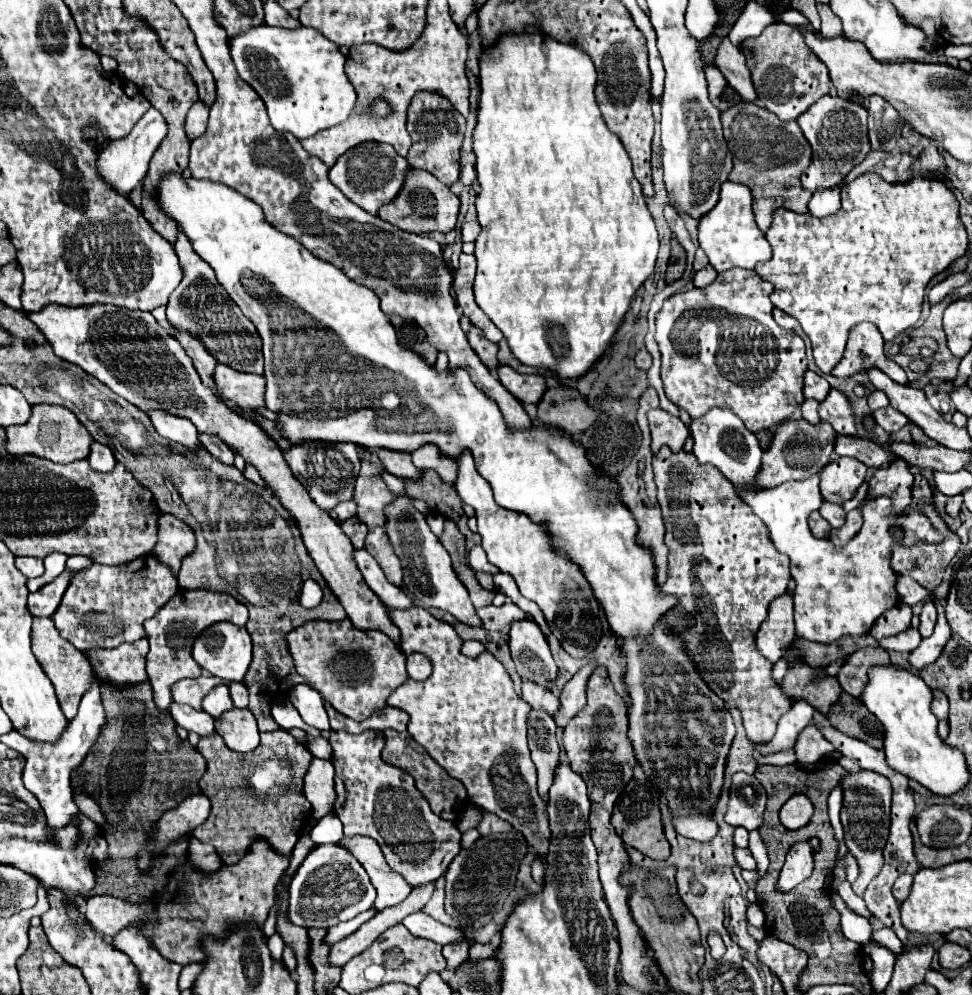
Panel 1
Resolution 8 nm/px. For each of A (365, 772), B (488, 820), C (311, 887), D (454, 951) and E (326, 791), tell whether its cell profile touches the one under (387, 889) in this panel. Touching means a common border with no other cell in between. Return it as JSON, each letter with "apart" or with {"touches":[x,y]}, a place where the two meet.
{"A":{"touches":[383,856]},"B":"apart","C":{"touches":[363,868]},"D":"apart","E":"apart"}

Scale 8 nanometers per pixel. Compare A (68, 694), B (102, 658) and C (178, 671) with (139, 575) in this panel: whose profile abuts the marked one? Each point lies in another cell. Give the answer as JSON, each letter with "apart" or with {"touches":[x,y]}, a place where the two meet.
{"A":{"touches":[64,638]},"B":{"touches":[115,646]},"C":{"touches":[156,613]}}

